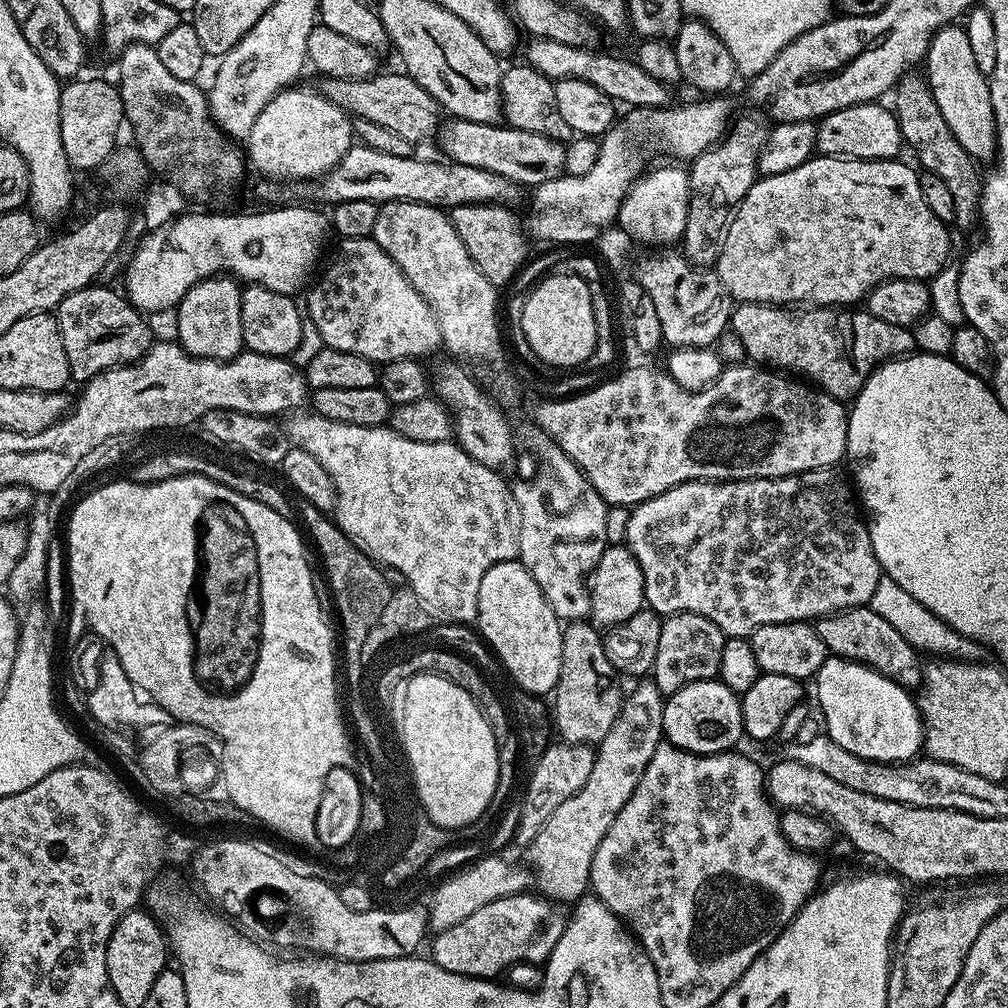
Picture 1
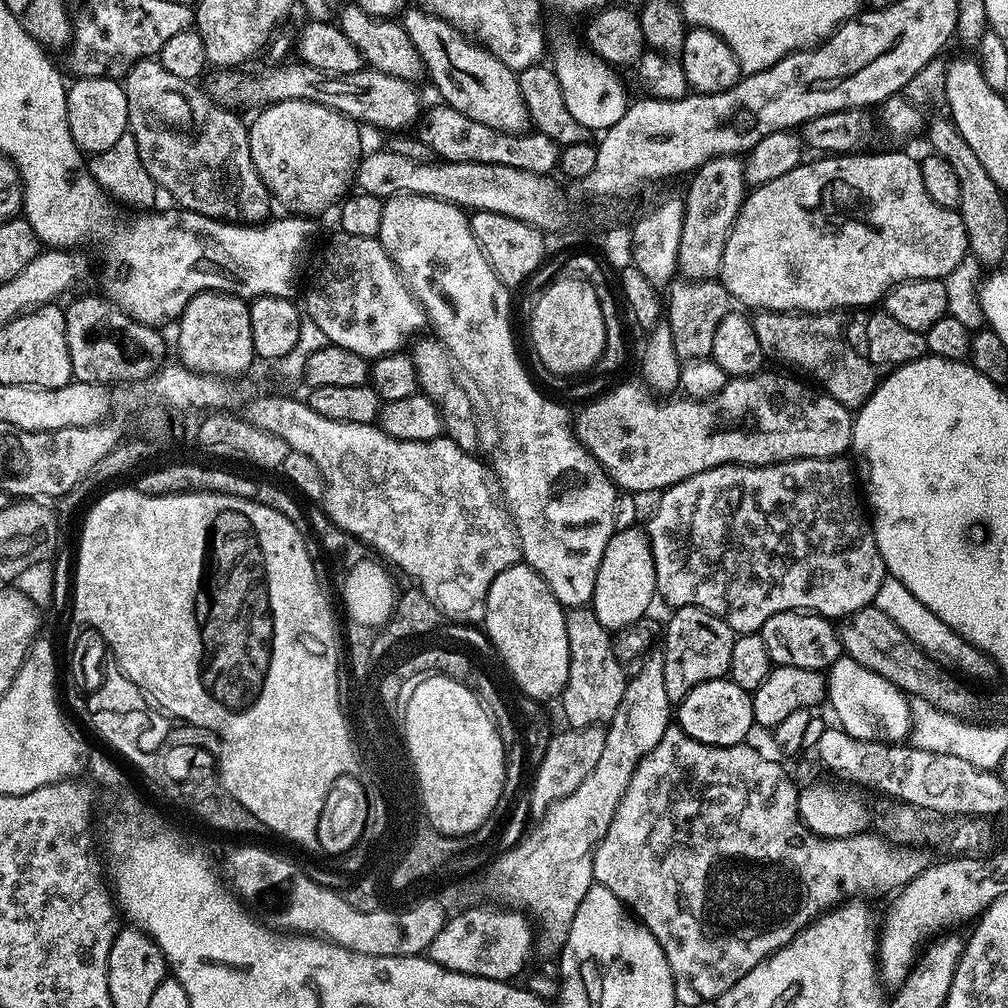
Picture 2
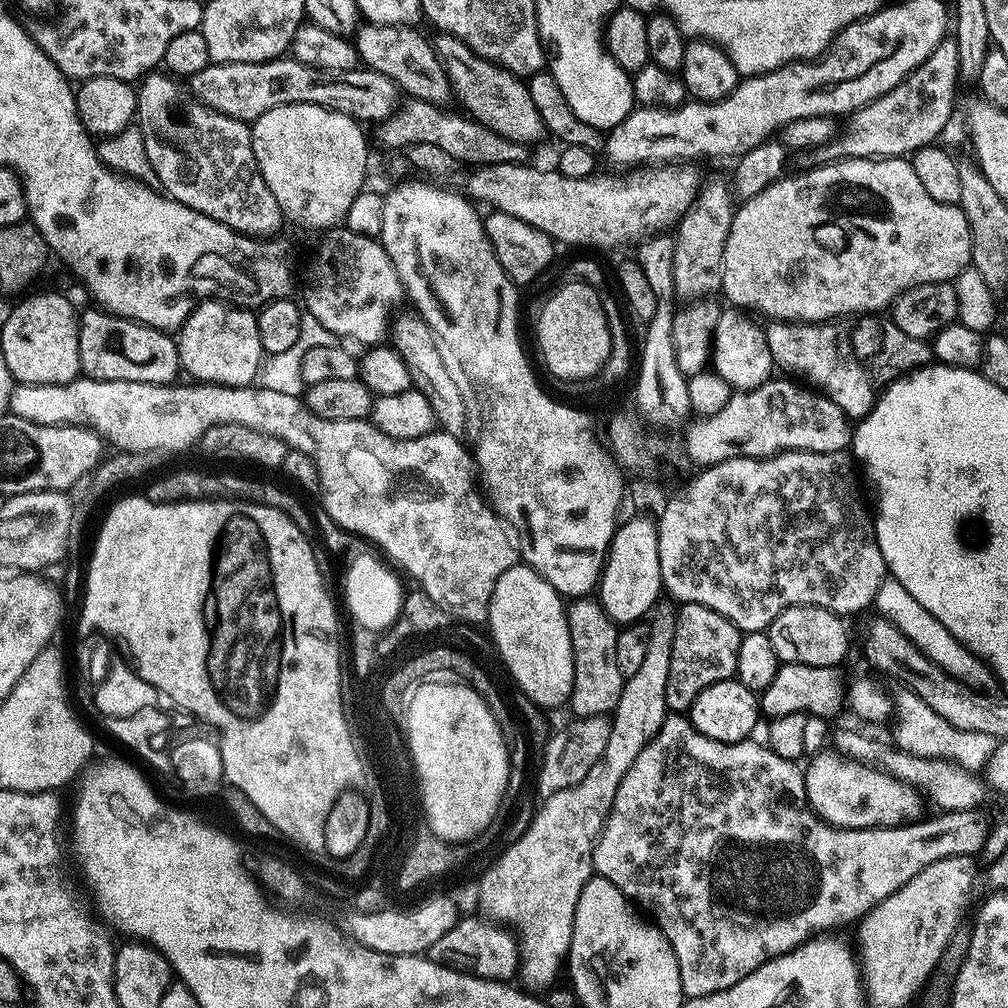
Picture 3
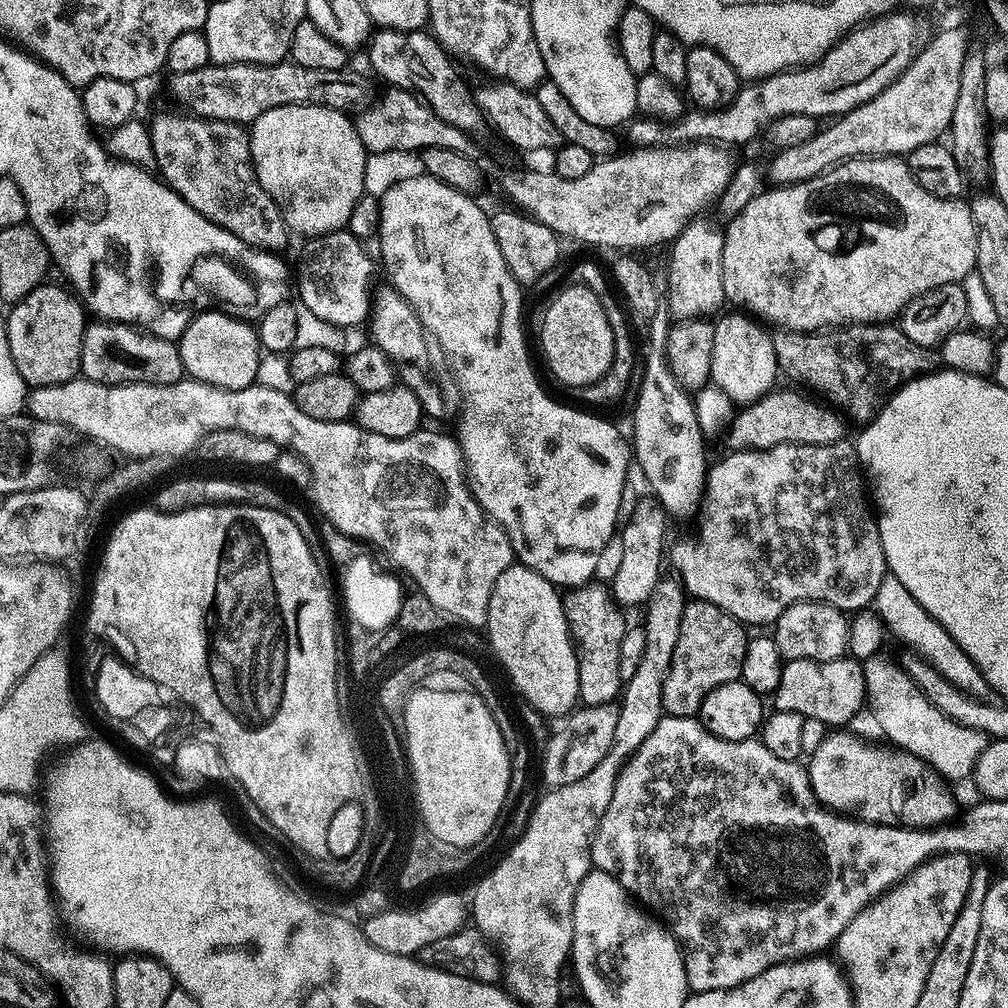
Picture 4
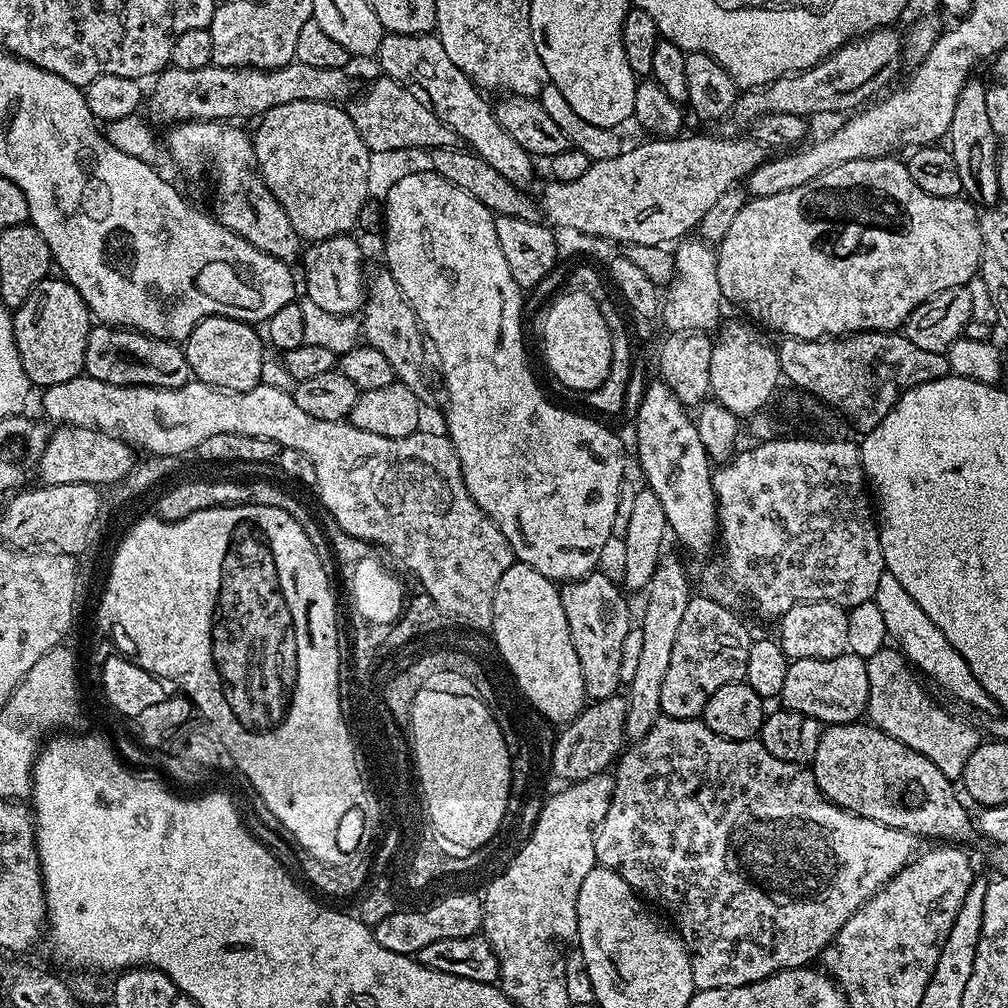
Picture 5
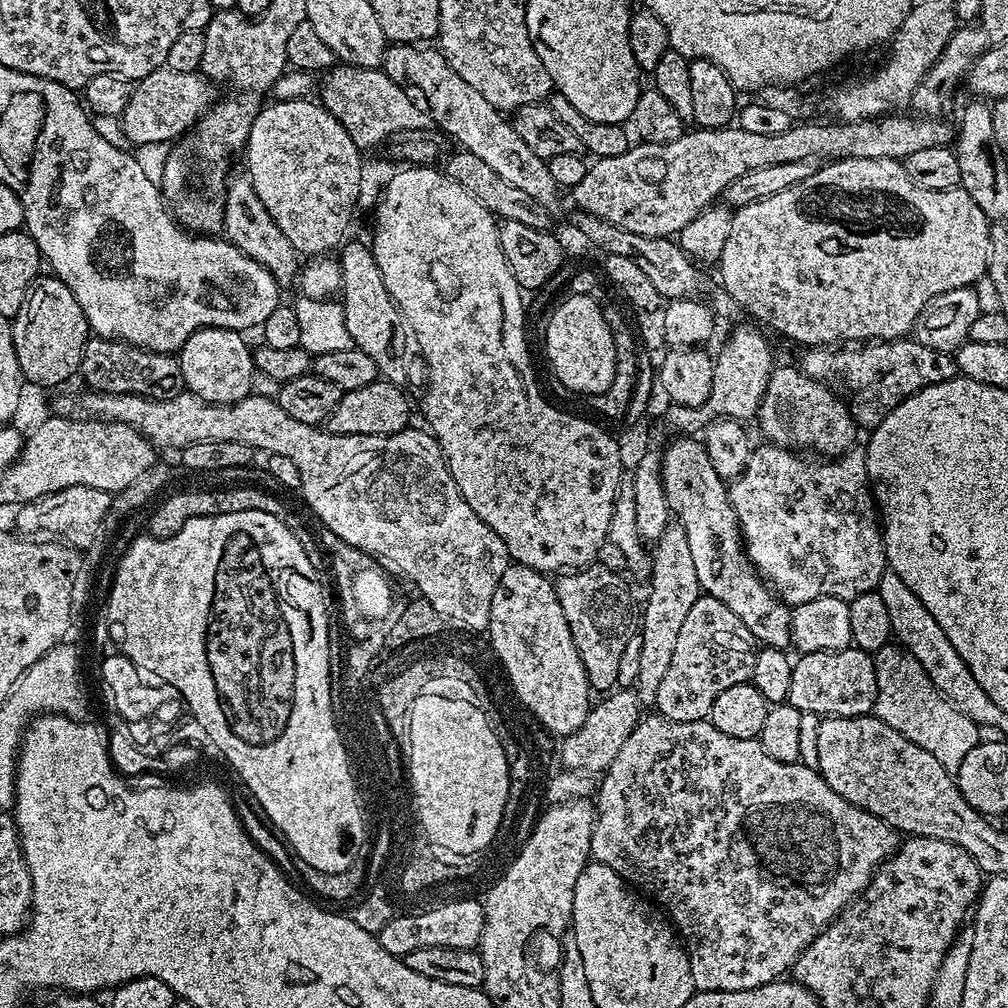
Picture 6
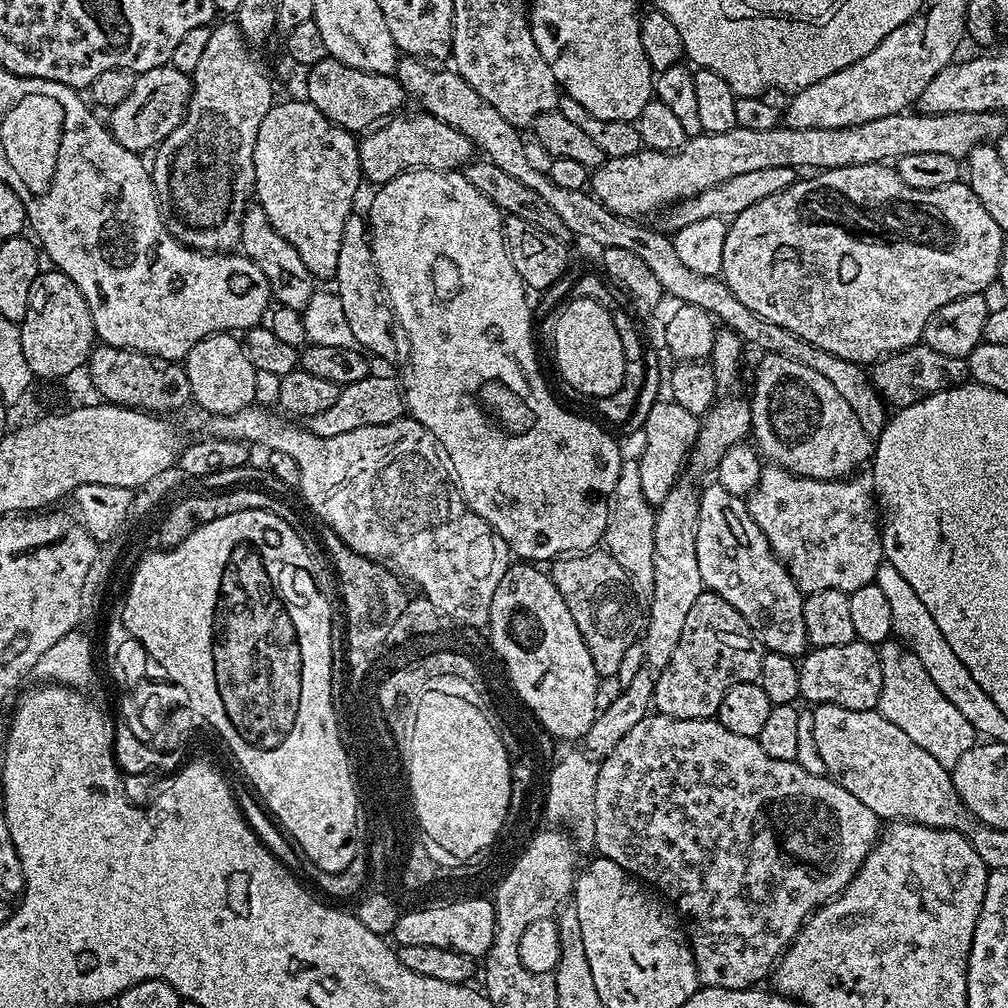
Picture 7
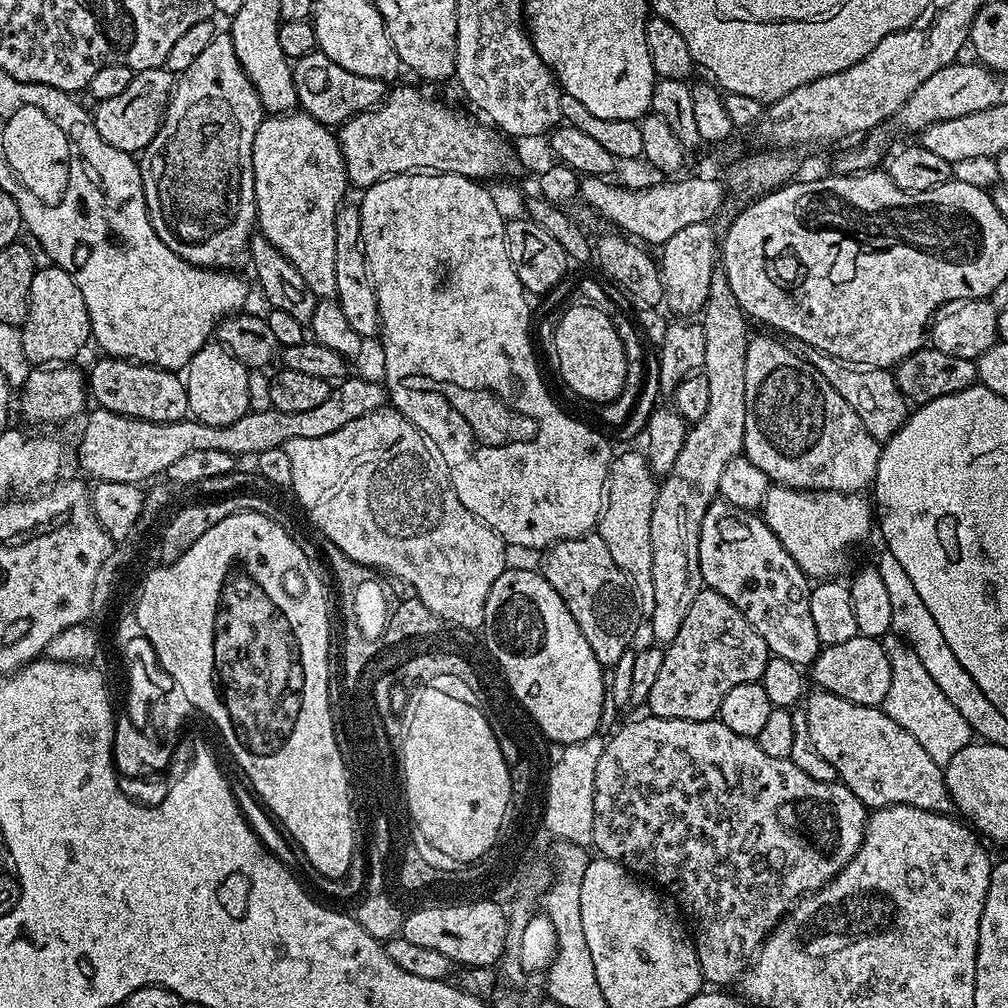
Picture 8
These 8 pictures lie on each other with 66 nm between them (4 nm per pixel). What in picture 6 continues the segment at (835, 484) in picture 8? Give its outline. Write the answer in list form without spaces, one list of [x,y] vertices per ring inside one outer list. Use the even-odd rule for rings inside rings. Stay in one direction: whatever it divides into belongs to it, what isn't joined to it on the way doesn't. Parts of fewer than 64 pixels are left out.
[[[777,367],[758,413],[763,439],[778,448],[805,448],[808,452],[817,452],[820,458],[835,458],[853,451],[858,425],[852,419],[849,405],[845,401],[843,404],[831,391],[835,392],[825,381],[807,376],[799,367]]]

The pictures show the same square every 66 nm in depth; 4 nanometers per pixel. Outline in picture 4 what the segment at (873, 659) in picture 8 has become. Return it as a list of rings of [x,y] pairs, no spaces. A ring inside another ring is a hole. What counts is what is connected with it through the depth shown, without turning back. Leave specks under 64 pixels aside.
[[[853,658],[830,662],[817,660],[789,660],[784,664],[782,678],[774,693],[775,711],[796,711],[805,718],[818,718],[826,726],[844,726],[865,707],[863,666]]]

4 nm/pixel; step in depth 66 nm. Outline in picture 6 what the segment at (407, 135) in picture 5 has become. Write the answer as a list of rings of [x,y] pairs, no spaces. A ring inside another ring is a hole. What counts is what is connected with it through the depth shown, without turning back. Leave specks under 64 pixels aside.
[[[340,62],[323,73],[321,80],[324,81],[318,84],[319,103],[327,112],[334,114],[338,122],[342,122],[342,130],[350,134],[361,150],[376,148],[399,132],[420,134],[424,127],[429,127],[427,111],[407,96],[405,85],[394,83],[380,68],[354,68]]]

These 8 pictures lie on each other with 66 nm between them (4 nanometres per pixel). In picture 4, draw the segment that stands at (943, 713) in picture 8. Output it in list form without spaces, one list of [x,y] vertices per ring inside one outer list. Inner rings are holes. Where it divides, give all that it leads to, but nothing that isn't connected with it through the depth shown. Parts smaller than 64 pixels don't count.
[[[875,655],[862,662],[865,699],[869,709],[885,736],[898,747],[906,750],[907,755],[918,759],[932,767],[937,773],[950,780],[967,779],[973,773],[973,766],[986,745],[986,738],[976,730],[969,727],[958,726],[948,716],[933,706],[928,699],[918,690],[917,684],[909,678],[897,661],[890,661],[883,656]]]

